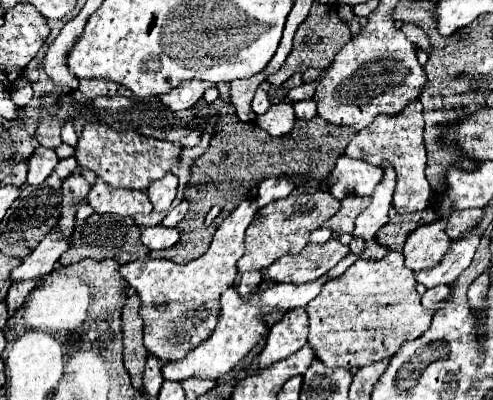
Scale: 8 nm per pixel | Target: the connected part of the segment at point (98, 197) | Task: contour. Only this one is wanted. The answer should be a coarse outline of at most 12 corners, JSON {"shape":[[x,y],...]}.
{"shape":[[100,177],[86,201],[122,217],[152,211],[144,191],[110,189]]}

